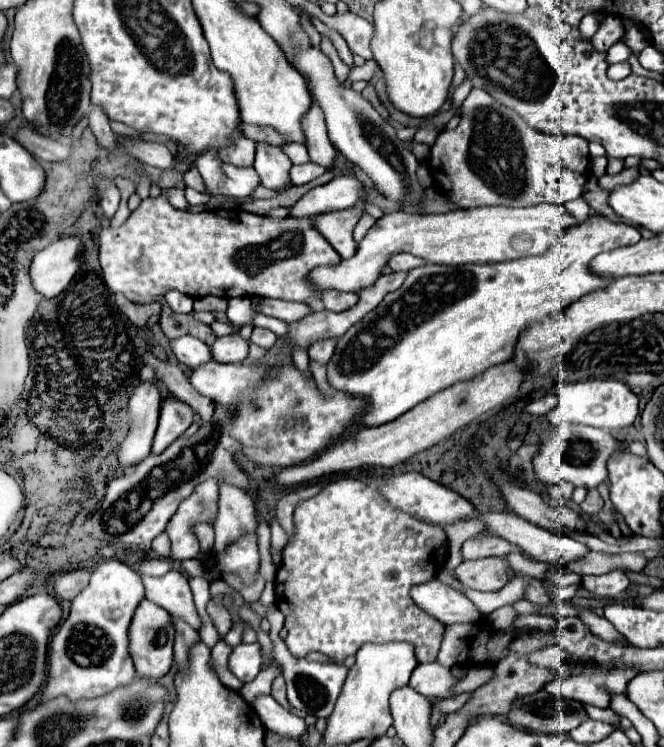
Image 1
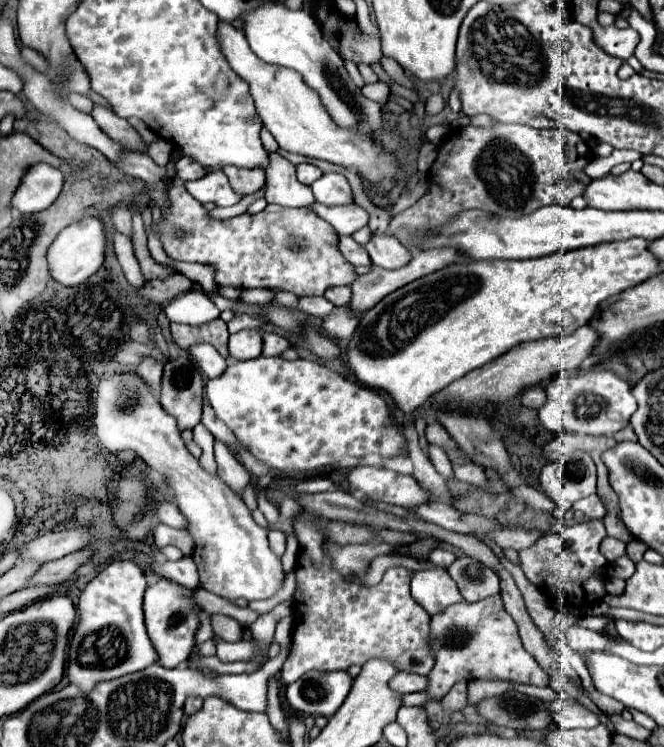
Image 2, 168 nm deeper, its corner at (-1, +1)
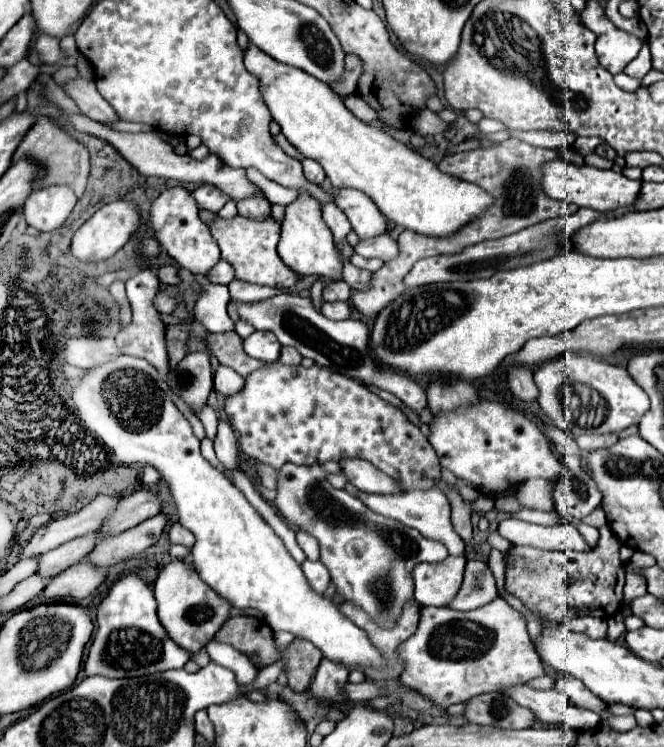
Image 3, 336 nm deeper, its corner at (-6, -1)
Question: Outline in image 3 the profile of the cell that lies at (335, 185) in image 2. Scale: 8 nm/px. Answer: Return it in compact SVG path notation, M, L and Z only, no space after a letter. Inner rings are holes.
M324 183L322 187L336 197L334 203L346 213L352 229L360 239L372 239L376 235L388 233L388 219L384 219L380 209L368 195L356 189L336 189L328 183Z

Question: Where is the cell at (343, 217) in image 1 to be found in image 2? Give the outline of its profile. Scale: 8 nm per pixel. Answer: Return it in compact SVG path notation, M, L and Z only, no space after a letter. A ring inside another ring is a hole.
M341 235L341 237L339 237L339 249L341 249L343 257L345 257L351 265L355 265L355 267L359 267L359 265L369 265L369 263L371 263L365 247L359 245L359 243L355 243L355 239L353 239L351 235Z

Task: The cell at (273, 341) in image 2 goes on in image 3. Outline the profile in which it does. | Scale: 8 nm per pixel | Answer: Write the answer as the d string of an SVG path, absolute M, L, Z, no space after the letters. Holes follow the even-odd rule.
M282 347L280 363L284 363L284 365L300 365L300 361L302 361L302 355L300 355L296 349L292 349L292 347Z

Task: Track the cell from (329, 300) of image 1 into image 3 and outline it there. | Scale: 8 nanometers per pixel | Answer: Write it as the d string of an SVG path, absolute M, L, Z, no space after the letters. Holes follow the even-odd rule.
M328 281L322 291L324 301L348 301L350 299L350 287L346 281Z

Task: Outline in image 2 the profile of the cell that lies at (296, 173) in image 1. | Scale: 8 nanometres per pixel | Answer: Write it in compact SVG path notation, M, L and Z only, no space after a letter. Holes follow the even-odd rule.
M301 163L297 165L297 179L303 183L303 185L311 185L313 181L317 181L319 177L323 175L323 171L311 163Z

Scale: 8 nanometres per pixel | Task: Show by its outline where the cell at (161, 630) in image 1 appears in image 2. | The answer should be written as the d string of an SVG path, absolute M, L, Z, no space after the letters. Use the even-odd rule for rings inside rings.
M159 579L155 585L147 587L145 591L145 601L143 601L143 611L145 611L145 627L151 643L155 645L155 651L159 653L159 665L167 669L175 669L187 661L191 649L193 649L193 635L199 627L199 611L197 605L191 599L193 591Z

